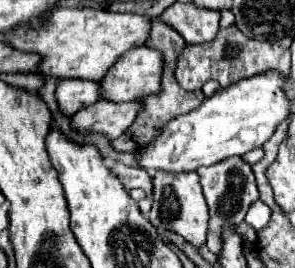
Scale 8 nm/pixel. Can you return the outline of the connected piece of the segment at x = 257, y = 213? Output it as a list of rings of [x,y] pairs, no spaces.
[[[256,200],[256,204],[250,206],[250,210],[246,214],[246,222],[252,228],[260,230],[260,228],[264,228],[268,224],[268,220],[270,220],[270,208],[262,200]]]

